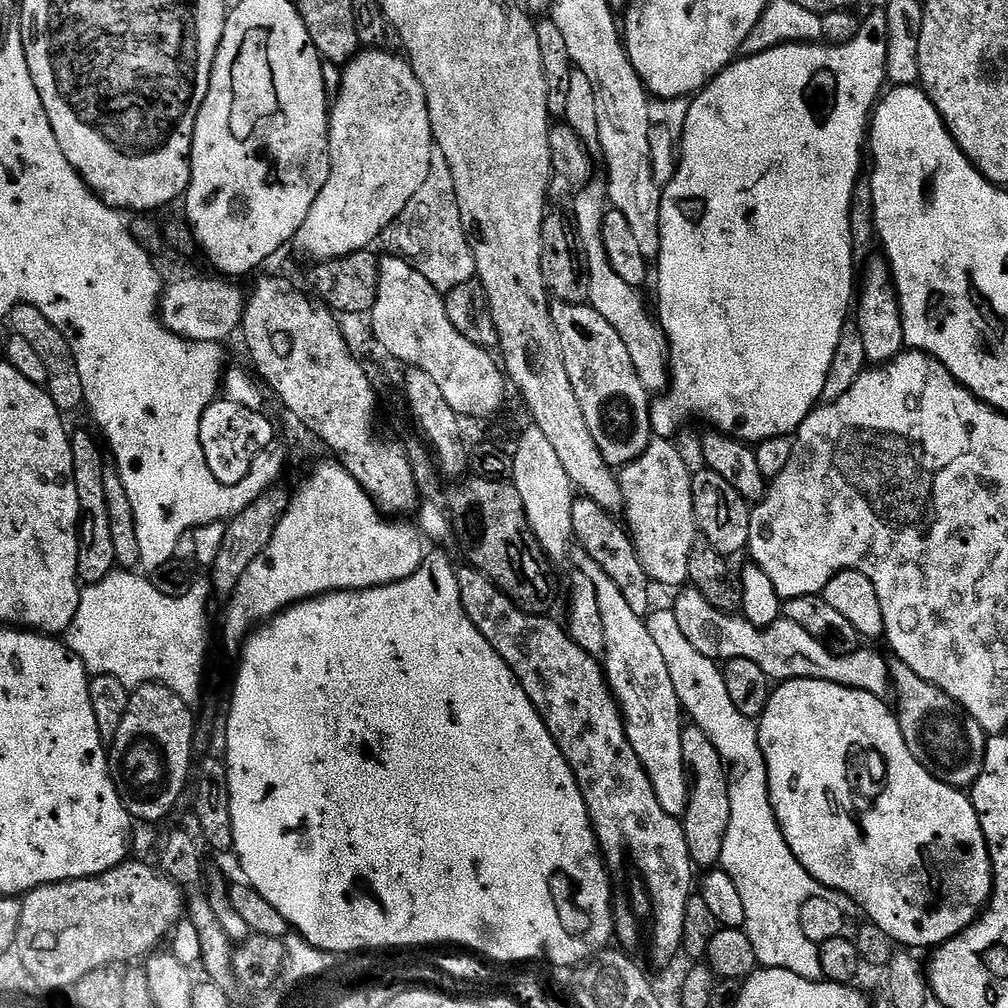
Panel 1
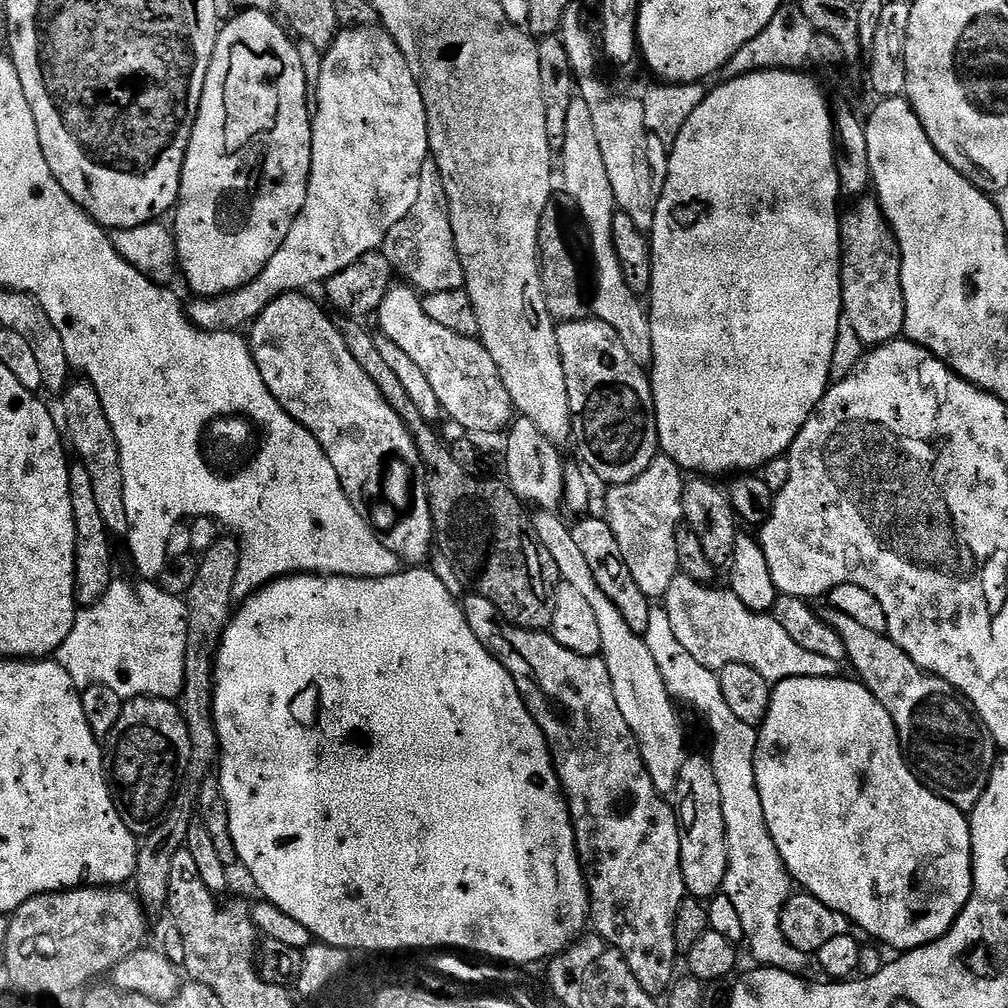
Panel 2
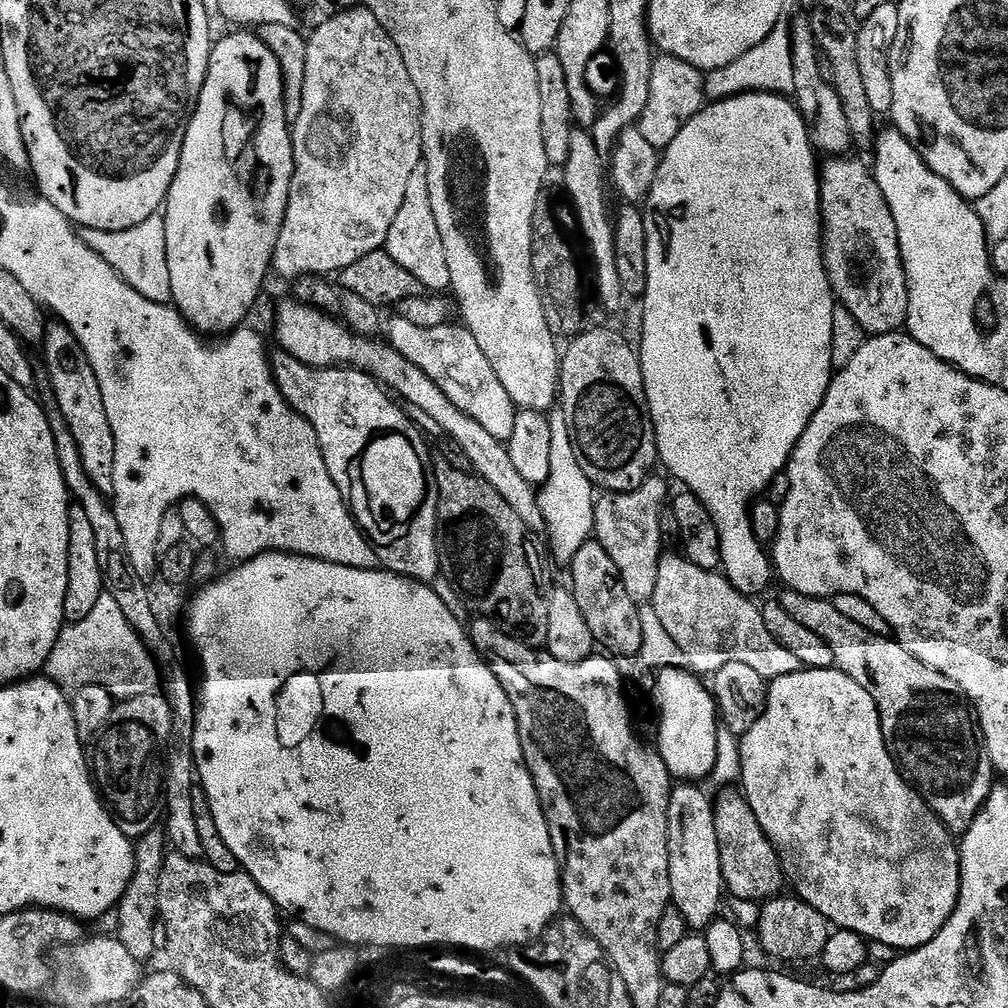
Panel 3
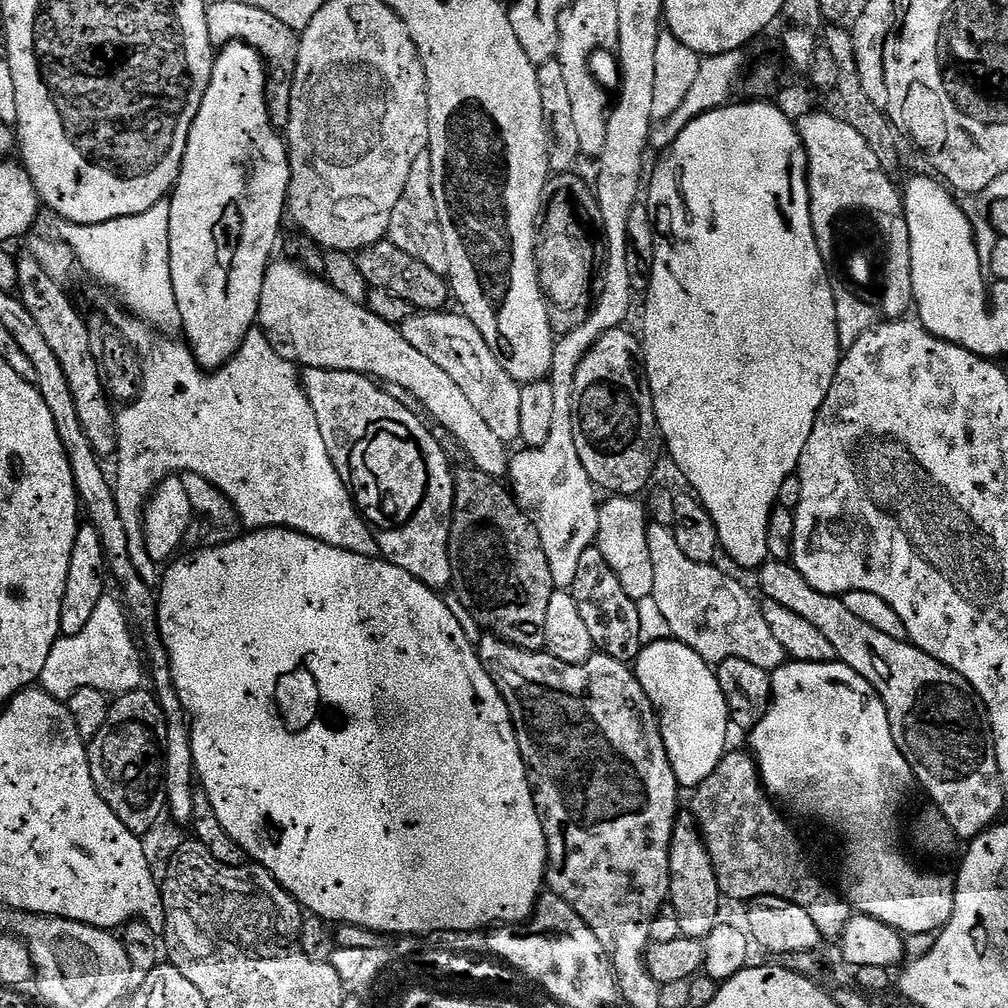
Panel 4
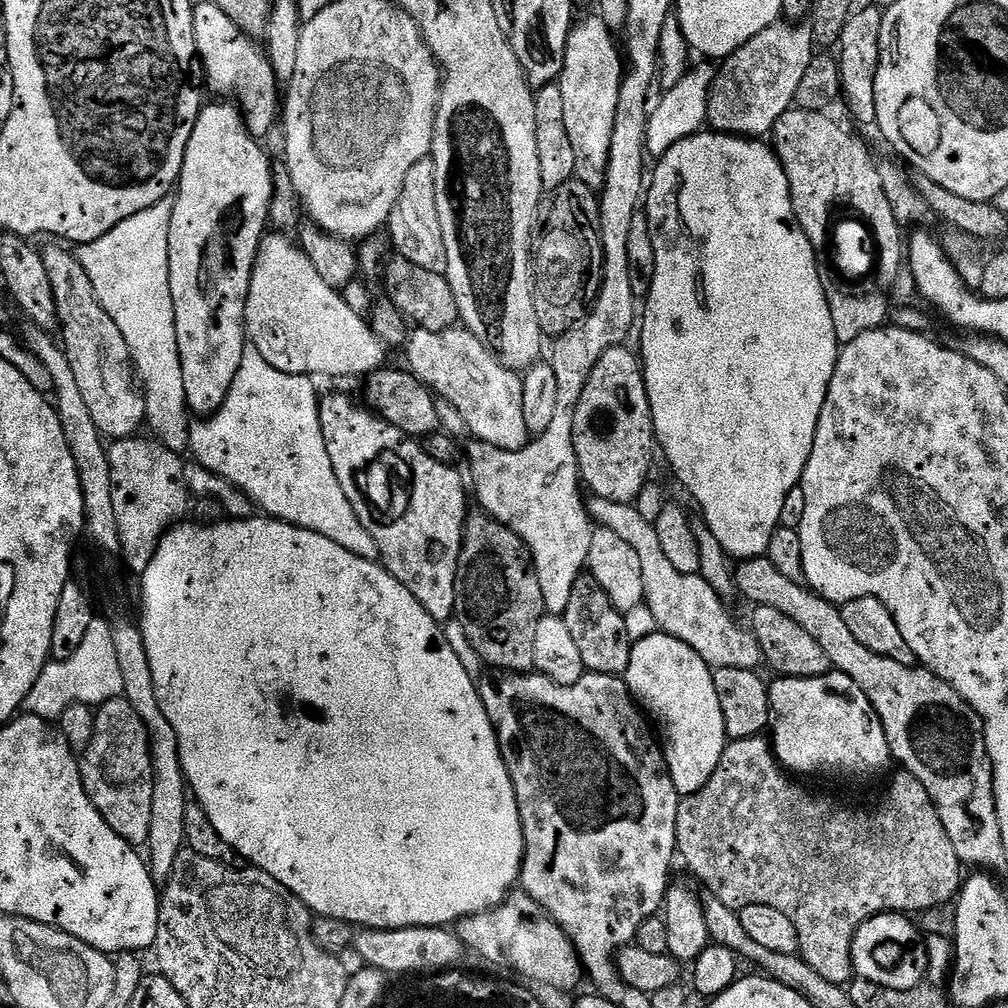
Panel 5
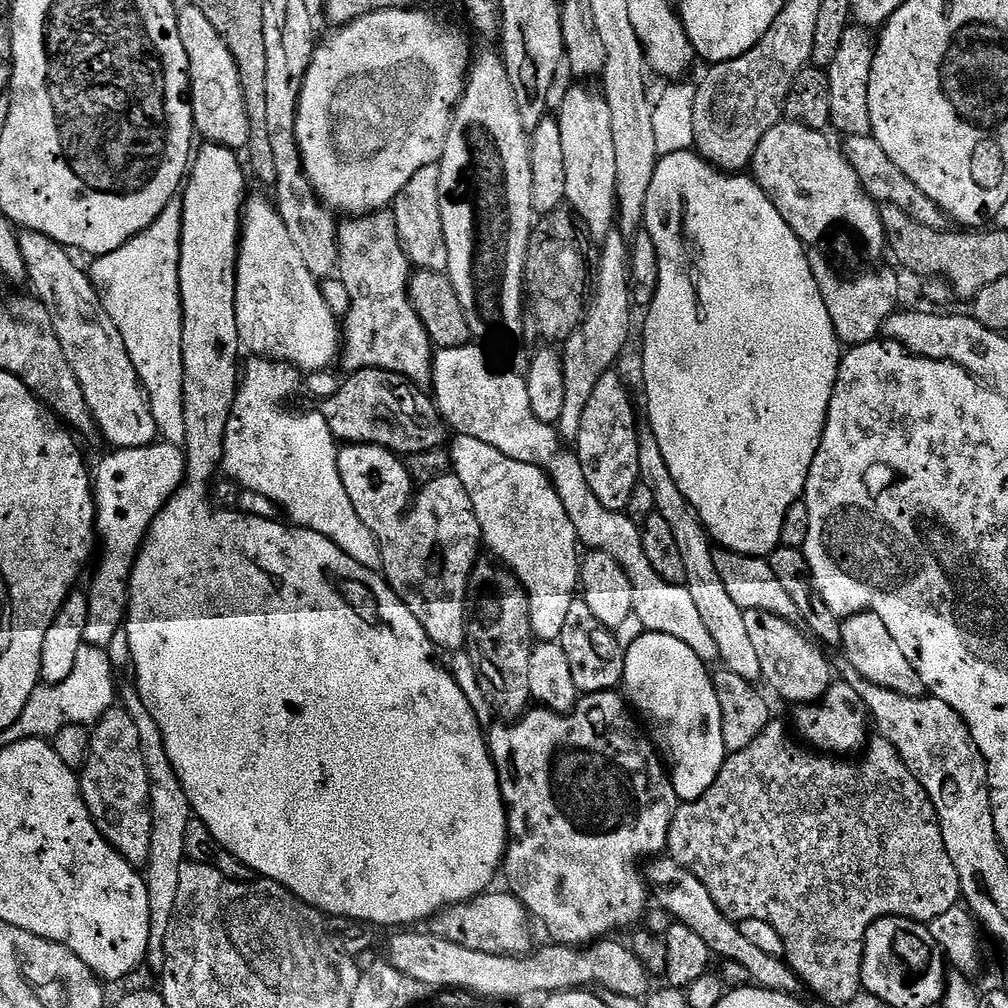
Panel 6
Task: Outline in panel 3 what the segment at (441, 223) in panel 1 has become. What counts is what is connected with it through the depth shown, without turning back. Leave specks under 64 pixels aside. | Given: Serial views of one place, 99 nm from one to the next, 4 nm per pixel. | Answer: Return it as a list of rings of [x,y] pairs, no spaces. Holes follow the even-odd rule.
[[[423,162],[416,167],[414,174],[410,174],[406,198],[402,198],[398,218],[394,218],[390,226],[386,251],[403,272],[413,280],[419,280],[425,289],[436,290],[440,288],[440,283],[450,281],[450,270],[446,266],[446,246],[442,246],[442,234],[438,234],[438,221],[434,219],[434,209],[430,206],[430,178]]]

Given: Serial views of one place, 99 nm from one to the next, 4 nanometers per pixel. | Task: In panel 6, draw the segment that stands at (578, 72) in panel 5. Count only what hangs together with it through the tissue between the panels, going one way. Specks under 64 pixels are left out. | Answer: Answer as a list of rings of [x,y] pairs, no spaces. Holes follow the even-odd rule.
[[[572,88],[558,111],[562,130],[562,156],[566,166],[565,201],[577,215],[584,217],[596,234],[613,231],[618,216],[616,179],[618,162],[614,154],[614,118],[607,99],[588,88]]]

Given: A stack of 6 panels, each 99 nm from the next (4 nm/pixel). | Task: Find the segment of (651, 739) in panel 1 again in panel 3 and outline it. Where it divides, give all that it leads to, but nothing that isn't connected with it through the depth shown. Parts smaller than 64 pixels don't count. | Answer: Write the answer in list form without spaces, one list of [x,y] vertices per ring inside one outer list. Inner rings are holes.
[[[289,298],[276,312],[276,340],[283,351],[298,358],[298,362],[311,365],[312,368],[351,366],[366,369],[373,380],[385,389],[391,390],[401,401],[409,400],[418,411],[425,412],[464,451],[465,458],[472,463],[471,471],[490,482],[490,486],[494,486],[494,490],[498,490],[498,494],[502,494],[502,498],[510,502],[510,507],[517,512],[518,518],[522,518],[522,522],[526,522],[526,526],[532,529],[533,533],[540,534],[545,531],[537,489],[530,482],[526,482],[522,474],[518,474],[514,462],[510,462],[505,441],[494,438],[494,434],[482,430],[480,423],[467,416],[452,401],[451,395],[441,385],[441,389],[436,385],[439,383],[433,377],[423,368],[419,368],[405,353],[392,347],[391,343],[384,342],[379,352],[372,345],[375,343],[371,339],[356,335],[335,315],[312,308],[311,305],[295,298]]]

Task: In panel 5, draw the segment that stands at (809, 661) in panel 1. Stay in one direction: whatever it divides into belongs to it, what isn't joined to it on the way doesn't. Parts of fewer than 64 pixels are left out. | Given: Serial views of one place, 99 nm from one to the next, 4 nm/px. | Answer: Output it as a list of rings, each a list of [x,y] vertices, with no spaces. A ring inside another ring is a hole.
[[[592,498],[587,501],[588,515],[601,528],[614,530],[618,538],[634,546],[634,554],[642,562],[644,604],[653,611],[659,631],[686,642],[708,664],[709,668],[759,669],[762,664],[762,645],[751,631],[746,630],[728,613],[725,601],[699,574],[684,576],[670,563],[670,558],[658,542],[655,523],[646,522],[632,504],[619,504]]]

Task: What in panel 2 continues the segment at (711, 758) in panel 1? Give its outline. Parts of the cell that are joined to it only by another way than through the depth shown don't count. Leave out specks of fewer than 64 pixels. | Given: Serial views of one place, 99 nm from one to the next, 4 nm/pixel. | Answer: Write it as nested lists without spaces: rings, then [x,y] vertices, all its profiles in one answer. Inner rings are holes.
[[[689,753],[679,770],[679,784],[675,795],[683,796],[683,810],[680,816],[679,860],[682,870],[685,891],[694,898],[706,900],[716,896],[724,885],[726,870],[728,869],[728,842],[725,838],[725,819],[722,815],[722,798],[715,781],[711,761],[704,755]]]

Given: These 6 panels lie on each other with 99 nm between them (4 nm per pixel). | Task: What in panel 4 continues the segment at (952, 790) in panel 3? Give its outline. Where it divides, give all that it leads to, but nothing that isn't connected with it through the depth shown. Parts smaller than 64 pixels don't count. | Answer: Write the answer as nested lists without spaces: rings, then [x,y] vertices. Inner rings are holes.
[[[768,562],[759,569],[758,575],[760,575],[760,588],[764,591],[764,600],[782,606],[786,610],[790,610],[810,624],[810,626],[818,629],[824,637],[826,642],[830,642],[833,653],[849,668],[852,672],[857,672],[870,687],[873,688],[871,691],[874,693],[875,699],[879,700],[883,704],[886,714],[888,715],[888,722],[890,724],[890,730],[892,731],[892,737],[894,742],[898,746],[898,750],[904,756],[904,761],[908,763],[908,771],[917,780],[922,787],[928,791],[928,796],[937,804],[935,807],[938,809],[939,815],[943,817],[946,821],[947,827],[951,829],[953,833],[957,832],[965,842],[971,841],[973,838],[980,835],[981,832],[987,832],[989,828],[993,827],[997,823],[996,820],[1000,816],[1000,811],[1004,808],[1004,800],[1006,800],[1006,793],[1000,788],[1000,771],[996,765],[996,758],[993,749],[990,747],[989,737],[986,735],[985,729],[982,727],[982,716],[978,711],[977,705],[973,703],[971,699],[967,700],[950,681],[947,680],[949,677],[946,675],[945,669],[938,661],[932,659],[930,656],[925,656],[923,652],[918,648],[912,647],[911,643],[903,642],[904,644],[899,644],[896,640],[891,640],[888,636],[879,636],[876,632],[871,632],[864,624],[859,624],[846,609],[843,608],[841,601],[835,596],[824,596],[820,592],[814,591],[810,585],[808,585],[803,578],[800,577],[799,572],[796,571],[795,567],[789,566],[784,562]]]

